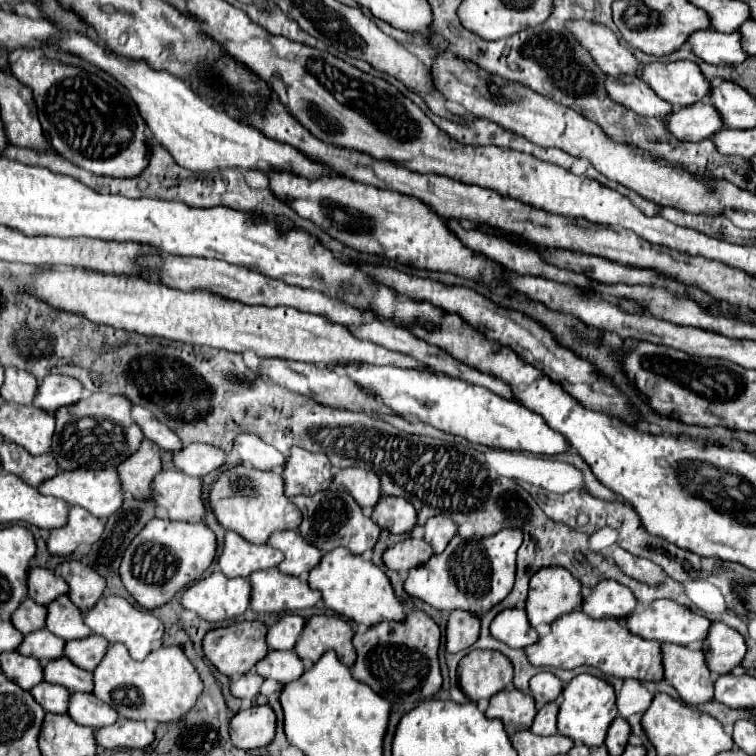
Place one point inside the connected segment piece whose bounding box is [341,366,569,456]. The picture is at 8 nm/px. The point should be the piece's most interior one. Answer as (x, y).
(453, 406)

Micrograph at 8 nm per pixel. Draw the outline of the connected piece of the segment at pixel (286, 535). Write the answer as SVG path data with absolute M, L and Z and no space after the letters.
M297 530L273 534L273 538L269 538L269 546L285 554L285 562L281 562L279 568L291 576L309 574L323 558L323 552L315 546L309 546Z

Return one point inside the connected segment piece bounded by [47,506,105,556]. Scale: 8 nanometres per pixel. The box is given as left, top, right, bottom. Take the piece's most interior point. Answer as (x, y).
(83, 529)

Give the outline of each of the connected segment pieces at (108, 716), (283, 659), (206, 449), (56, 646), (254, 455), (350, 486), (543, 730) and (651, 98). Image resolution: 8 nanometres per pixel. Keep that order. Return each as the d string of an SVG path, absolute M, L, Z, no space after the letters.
M71 694L69 716L81 724L99 730L101 726L111 726L117 722L119 714L109 704L97 700L93 694Z
M271 650L267 654L265 662L259 662L255 666L255 670L263 678L273 678L281 684L289 684L289 682L295 682L297 678L301 678L301 674L305 672L305 666L295 652Z
M189 444L185 446L185 450L181 450L181 454L173 454L173 462L175 466L189 474L189 476L205 476L211 474L215 470L219 470L221 466L225 466L225 454L223 450L211 446L211 444Z
M45 628L45 630L37 630L37 634L25 636L25 642L19 646L19 654L49 662L63 658L63 648L65 648L65 640L57 638Z
M239 434L235 442L235 452L239 458L247 464L251 464L257 470L283 470L285 466L285 456L279 454L273 446L265 444L261 438L255 434Z
M343 468L335 474L335 484L347 488L347 492L357 500L361 508L373 508L383 496L379 478L375 472Z
M557 702L545 704L537 712L537 718L533 720L531 732L533 734L541 734L541 736L553 736L553 734L557 734L557 712L559 712Z
M609 76L609 82L605 82L609 96L615 102L621 102L625 108L633 110L639 116L655 116L655 118L667 118L673 112L673 106L659 98L645 82L639 78L613 78Z

